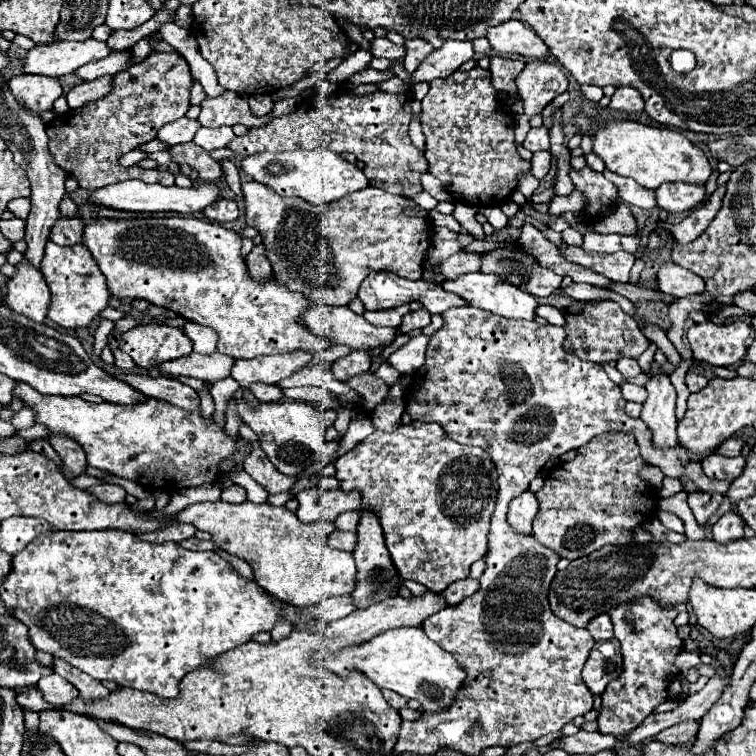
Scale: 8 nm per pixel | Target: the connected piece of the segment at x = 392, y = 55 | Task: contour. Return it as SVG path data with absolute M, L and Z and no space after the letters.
M375 38L371 42L371 54L377 58L389 58L389 60L397 60L397 58L405 58L405 46L401 44L393 44L387 38Z

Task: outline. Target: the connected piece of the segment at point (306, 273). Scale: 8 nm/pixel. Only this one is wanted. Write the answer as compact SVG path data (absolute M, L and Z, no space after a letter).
M245 182L241 184L241 190L243 190L243 196L245 196L245 218L247 218L247 226L253 226L255 230L259 230L261 238L263 238L263 246L267 248L267 258L271 262L271 268L273 268L273 276L285 284L291 292L299 292L303 294L305 298L313 300L313 302L323 302L327 306L347 306L353 298L357 298L357 290L359 290L359 284L369 276L369 270L373 272L393 272L401 278L407 278L407 280L421 280L421 272L423 272L423 262L425 262L425 256L427 256L427 250L431 248L431 224L427 218L423 216L409 216L407 210L409 208L417 208L417 204L411 200L411 198L405 198L405 196L395 196L395 194L389 194L381 188L375 188L375 186L367 186L363 190L357 190L357 192L351 192L347 196L343 196L341 200L333 202L333 204L327 204L327 206L313 206L301 198L283 198L283 196L277 196L273 190L269 188L263 188L263 184L257 184L257 182Z

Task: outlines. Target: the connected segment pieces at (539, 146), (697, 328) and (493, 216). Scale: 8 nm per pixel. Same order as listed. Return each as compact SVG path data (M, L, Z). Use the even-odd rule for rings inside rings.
M545 126L541 128L531 128L523 146L531 152L539 152L539 150L549 150L549 130Z
M707 320L703 324L693 324L687 330L695 362L725 368L733 366L745 356L745 340L749 334L751 328L743 320L729 320L727 324L713 324Z
M482 206L479 213L487 218L495 230L502 230L509 224L508 217L502 212L500 206Z

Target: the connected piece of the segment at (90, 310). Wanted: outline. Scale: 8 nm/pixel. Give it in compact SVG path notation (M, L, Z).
M49 242L45 246L41 272L51 290L47 318L51 322L55 322L57 326L61 326L65 330L87 326L101 310L107 308L107 300L111 294L107 290L105 276L99 270L93 256L89 256L89 250L83 244L77 244L77 248L69 248L69 246L57 246L57 244Z

